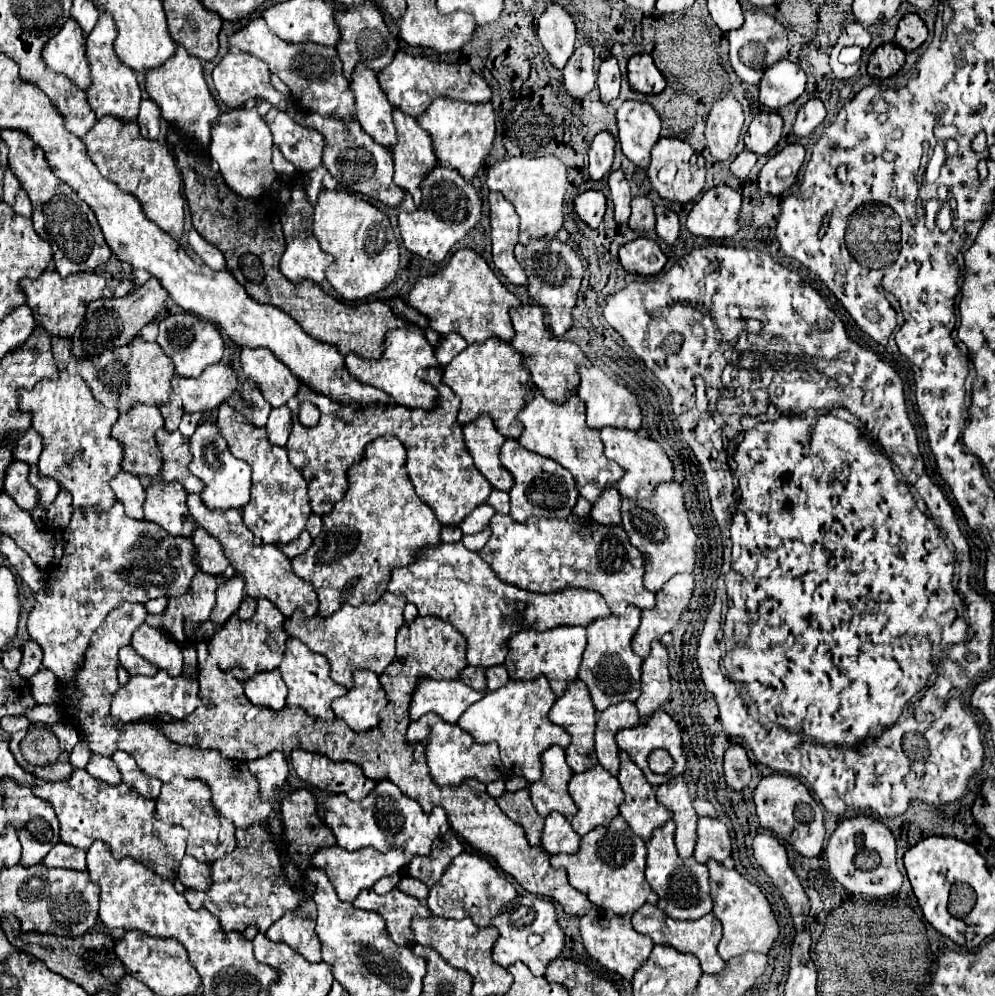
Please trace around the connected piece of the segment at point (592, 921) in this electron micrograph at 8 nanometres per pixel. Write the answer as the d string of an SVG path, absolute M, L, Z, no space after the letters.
M595 908L581 918L581 938L587 948L587 954L603 964L607 970L621 974L625 980L631 980L633 974L647 962L647 956L653 950L653 940L649 936L637 934L627 916L615 916L613 912L603 912Z

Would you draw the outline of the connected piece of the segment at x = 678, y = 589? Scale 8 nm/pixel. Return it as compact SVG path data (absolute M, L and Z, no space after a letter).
M677 574L657 594L657 606L653 610L643 610L641 626L633 636L633 652L637 656L647 658L651 642L661 640L661 636L677 624L693 596L693 588L695 580L691 574Z

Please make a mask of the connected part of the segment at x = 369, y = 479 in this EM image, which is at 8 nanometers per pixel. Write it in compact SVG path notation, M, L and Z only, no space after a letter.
M377 438L373 440L359 464L353 464L349 470L349 490L335 504L335 508L323 516L323 532L313 540L311 548L291 560L293 570L309 580L319 596L319 614L331 616L343 604L371 604L383 596L387 590L387 580L395 568L415 562L415 556L423 548L435 548L441 544L439 532L441 524L435 520L435 514L427 504L419 500L413 490L413 484L405 470L405 446L397 438Z

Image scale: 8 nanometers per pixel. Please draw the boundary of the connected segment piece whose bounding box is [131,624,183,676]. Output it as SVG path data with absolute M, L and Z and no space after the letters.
M141 624L133 634L131 646L139 656L157 664L161 670L167 670L169 676L177 676L183 668L181 646L177 642L171 642L171 638L159 628Z

